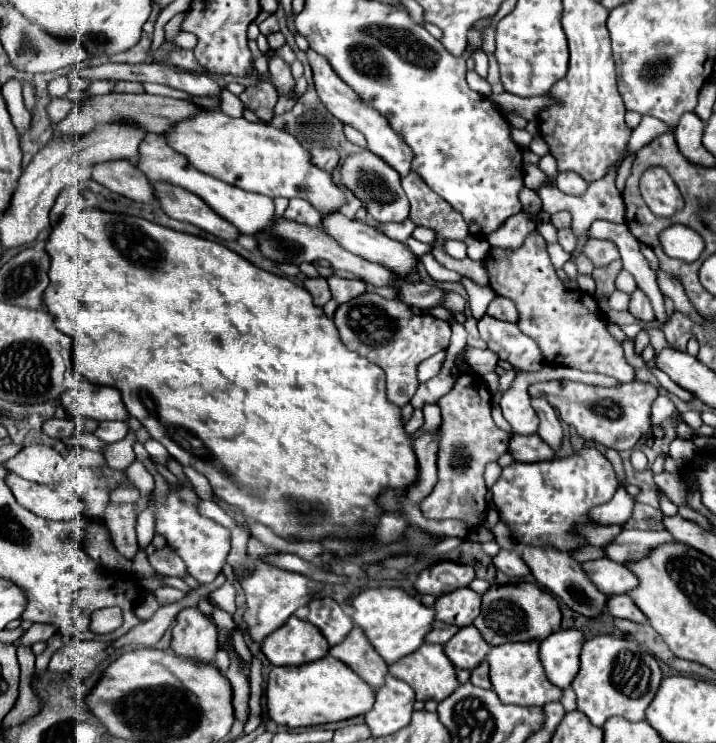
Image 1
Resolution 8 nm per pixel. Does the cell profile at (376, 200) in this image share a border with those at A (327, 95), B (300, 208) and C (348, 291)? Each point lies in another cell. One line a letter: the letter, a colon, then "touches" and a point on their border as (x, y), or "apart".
A: touches (385, 161)
B: apart
C: apart

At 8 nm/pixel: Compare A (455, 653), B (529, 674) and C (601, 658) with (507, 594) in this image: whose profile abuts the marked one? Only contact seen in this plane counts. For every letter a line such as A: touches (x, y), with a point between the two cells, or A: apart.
A: touches (482, 635)
B: touches (516, 641)
C: apart

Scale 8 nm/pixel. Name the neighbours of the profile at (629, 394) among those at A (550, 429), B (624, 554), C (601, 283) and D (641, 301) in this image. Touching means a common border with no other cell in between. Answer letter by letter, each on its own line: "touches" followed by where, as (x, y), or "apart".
A: touches (549, 405)
B: apart
C: apart
D: apart

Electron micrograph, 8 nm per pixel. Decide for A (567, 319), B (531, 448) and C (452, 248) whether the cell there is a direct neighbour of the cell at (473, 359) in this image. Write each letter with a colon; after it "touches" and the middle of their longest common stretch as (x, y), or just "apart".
A: apart
B: apart
C: apart

